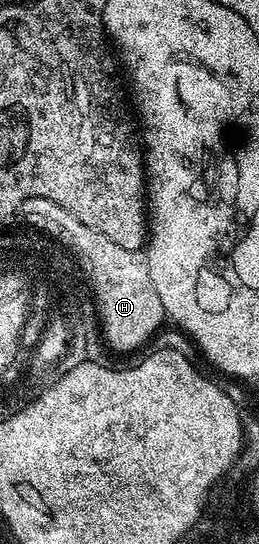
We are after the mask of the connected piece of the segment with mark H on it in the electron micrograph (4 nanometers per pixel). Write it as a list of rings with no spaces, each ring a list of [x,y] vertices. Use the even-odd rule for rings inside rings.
[[[34,196],[23,202],[19,210],[27,223],[32,222],[51,231],[51,234],[63,239],[79,255],[80,262],[83,262],[88,275],[91,275],[92,284],[96,286],[97,297],[100,297],[100,308],[104,316],[100,321],[100,328],[103,339],[112,350],[138,349],[166,322],[162,300],[158,300],[158,292],[154,292],[143,253],[122,248],[122,244],[114,244],[114,240],[106,240],[102,232],[86,228],[82,220],[74,220],[74,216],[70,216],[66,208],[54,204],[54,200],[42,200],[42,196]]]

